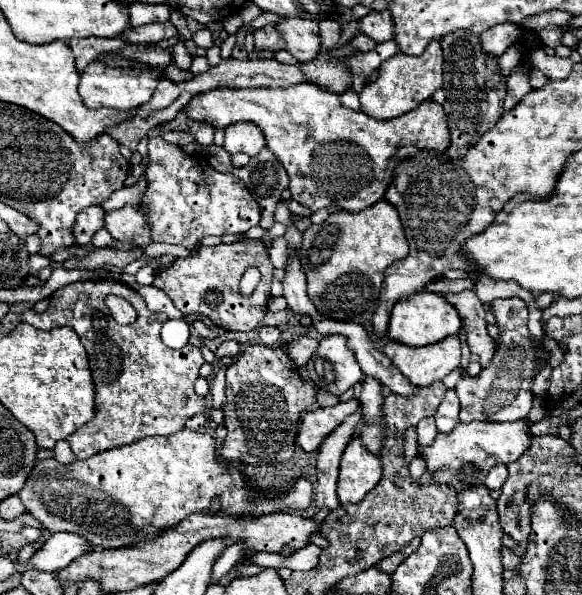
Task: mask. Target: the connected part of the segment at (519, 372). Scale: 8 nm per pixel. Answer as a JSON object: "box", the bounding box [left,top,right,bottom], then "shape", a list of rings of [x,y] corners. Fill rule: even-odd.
{"box":[454,298,550,422],"shape":[[[520,298],[494,300],[490,310],[494,312],[500,338],[496,342],[496,354],[492,362],[482,368],[476,378],[462,378],[454,386],[456,396],[460,398],[460,422],[484,420],[484,422],[514,422],[528,416],[532,408],[532,380],[544,368],[550,354],[536,352],[536,344],[528,332],[528,308]]]}

